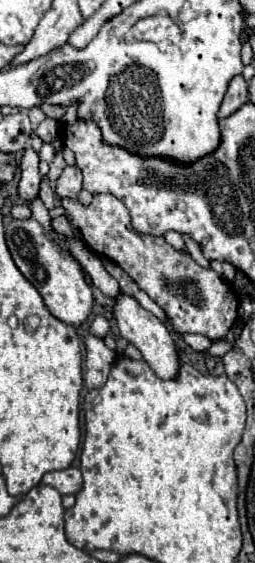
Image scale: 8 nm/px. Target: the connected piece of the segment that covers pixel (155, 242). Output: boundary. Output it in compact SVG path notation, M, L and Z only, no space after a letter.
M95 194L89 206L83 206L79 200L61 200L65 216L87 242L87 246L113 260L123 268L149 298L163 308L167 322L177 334L203 334L209 340L223 340L231 326L237 320L237 298L231 294L231 288L219 278L215 270L201 268L189 254L173 250L163 238L139 234L131 226L129 210L121 200L111 194Z

